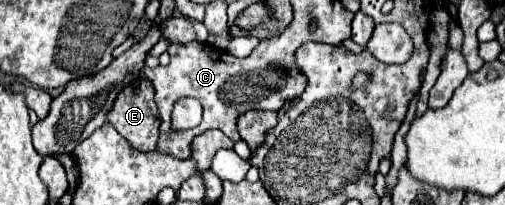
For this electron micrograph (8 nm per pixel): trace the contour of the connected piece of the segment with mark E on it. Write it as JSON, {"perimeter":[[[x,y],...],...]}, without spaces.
{"perimeter":[[[142,77],[118,95],[108,123],[138,151],[154,151],[158,141],[158,115],[152,85]]]}

